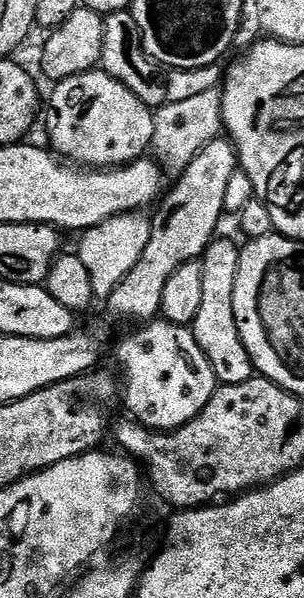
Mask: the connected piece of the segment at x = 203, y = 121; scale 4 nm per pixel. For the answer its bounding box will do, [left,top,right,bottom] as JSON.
[151,88,223,176]

